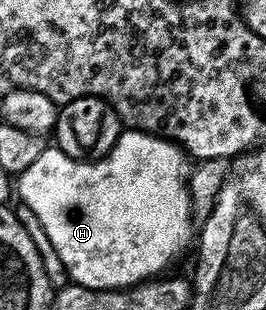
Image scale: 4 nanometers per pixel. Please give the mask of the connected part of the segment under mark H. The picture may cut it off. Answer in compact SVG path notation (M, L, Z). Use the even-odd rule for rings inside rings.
M128 129L121 132L120 137L114 143L114 147L105 157L93 159L91 161L75 161L70 155L63 153L61 149L55 147L45 147L42 155L26 167L18 175L18 197L34 215L38 215L38 223L50 235L50 243L54 243L54 251L58 251L58 259L68 272L69 282L81 285L87 289L131 289L133 287L143 286L144 282L151 281L163 274L164 269L171 261L176 261L188 249L188 244L194 241L194 225L192 229L192 217L194 210L192 207L192 191L189 185L190 181L190 158L184 150L176 144L175 141L168 141L165 137L155 137L153 133L141 133L138 129Z

